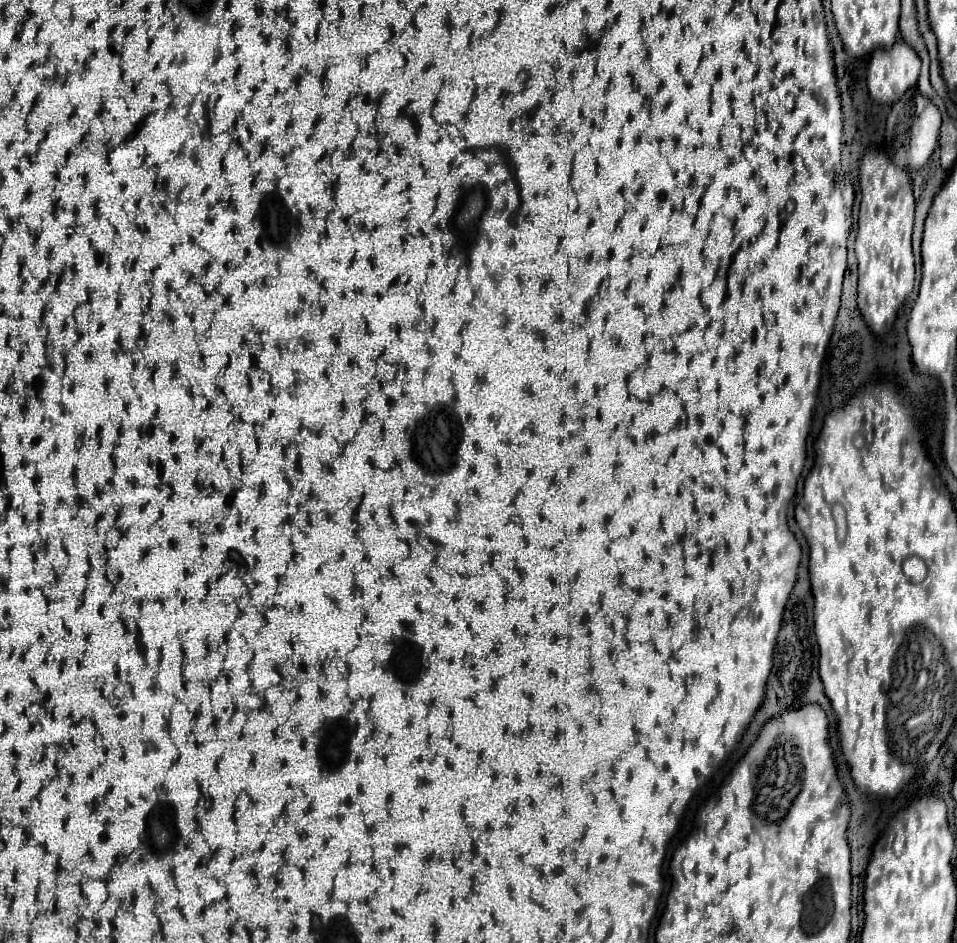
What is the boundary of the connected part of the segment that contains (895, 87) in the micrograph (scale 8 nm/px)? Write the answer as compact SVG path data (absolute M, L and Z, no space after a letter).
M896 40L892 50L876 50L868 64L868 92L880 104L892 104L908 88L916 86L920 58L908 42Z

